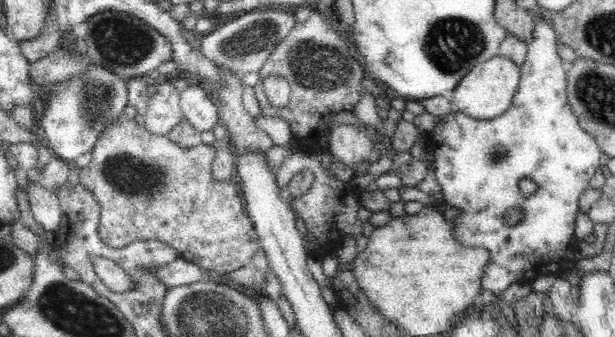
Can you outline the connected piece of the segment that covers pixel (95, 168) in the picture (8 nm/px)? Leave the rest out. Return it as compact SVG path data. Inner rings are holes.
M121 115L101 132L92 150L90 163L80 169L80 183L93 193L100 206L99 235L105 245L124 248L133 242L153 240L171 246L181 259L197 264L203 272L227 274L243 268L260 250L253 222L245 210L235 178L213 179L212 162L216 147L198 144L181 148L168 136L149 132L144 123Z

